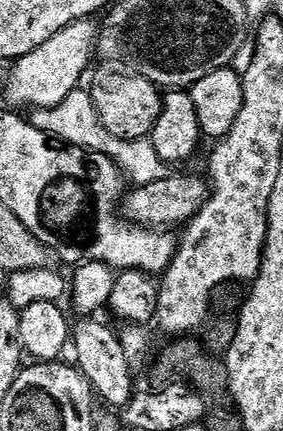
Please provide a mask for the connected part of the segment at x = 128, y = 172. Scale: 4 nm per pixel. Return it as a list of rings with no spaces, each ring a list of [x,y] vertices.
[[[76,91],[68,98],[64,98],[64,102],[60,102],[54,108],[43,108],[35,111],[32,116],[32,123],[46,133],[47,137],[57,138],[63,145],[104,154],[118,165],[121,175],[127,181],[130,179],[131,185],[137,186],[156,182],[168,175],[168,165],[156,154],[156,150],[150,145],[149,139],[121,140],[104,130],[104,126],[98,122],[98,115],[94,112],[94,103],[89,91]]]

